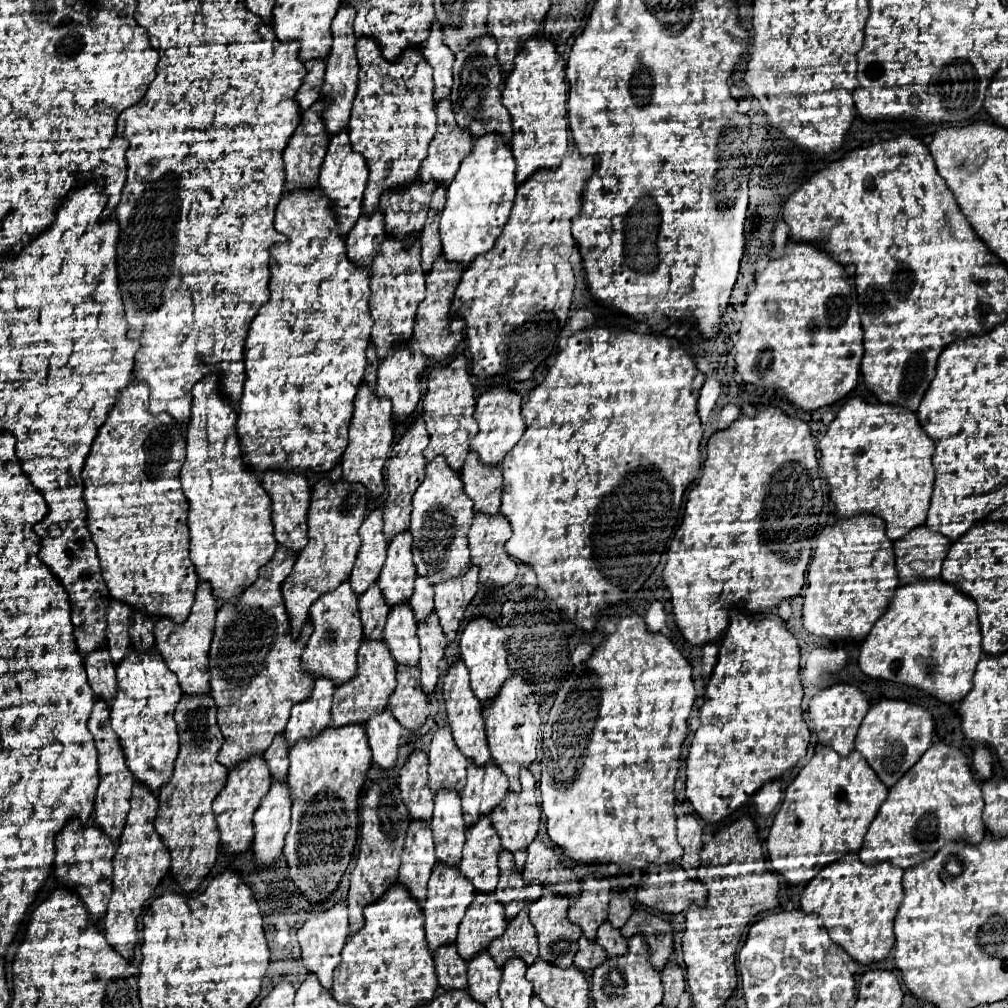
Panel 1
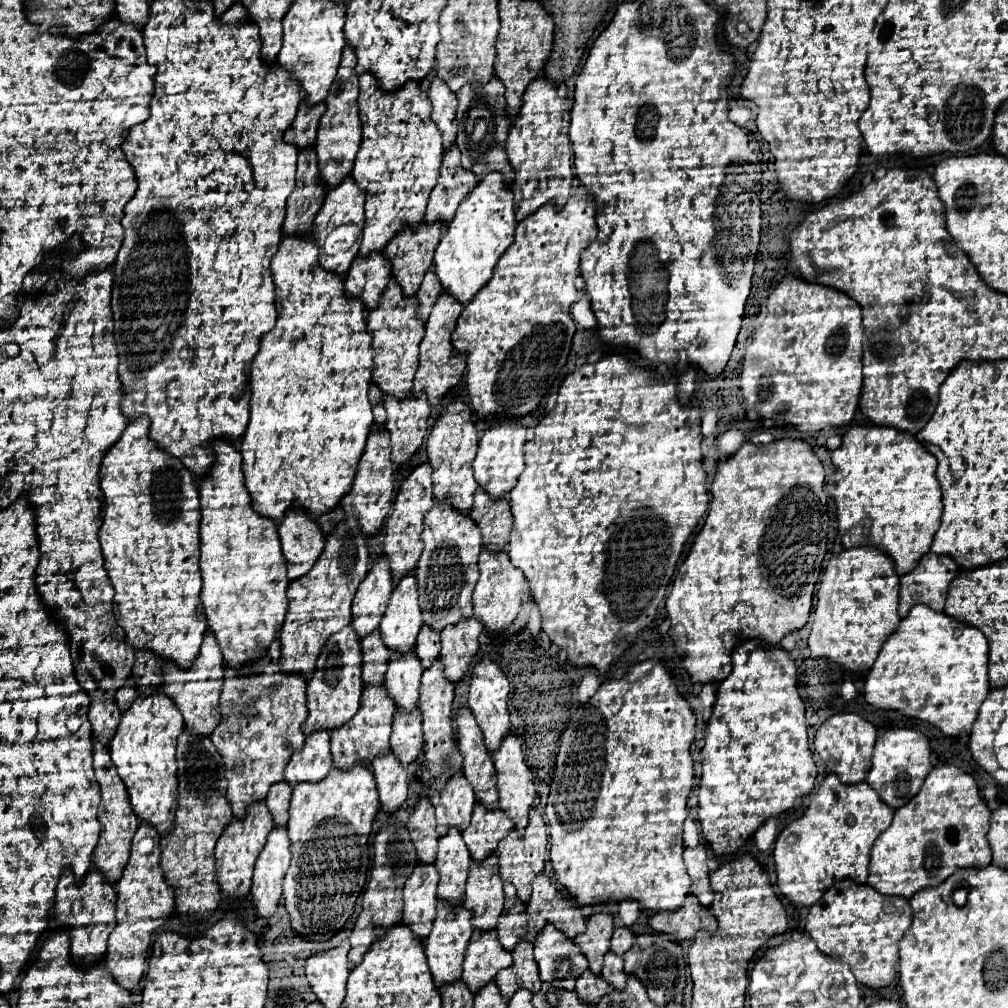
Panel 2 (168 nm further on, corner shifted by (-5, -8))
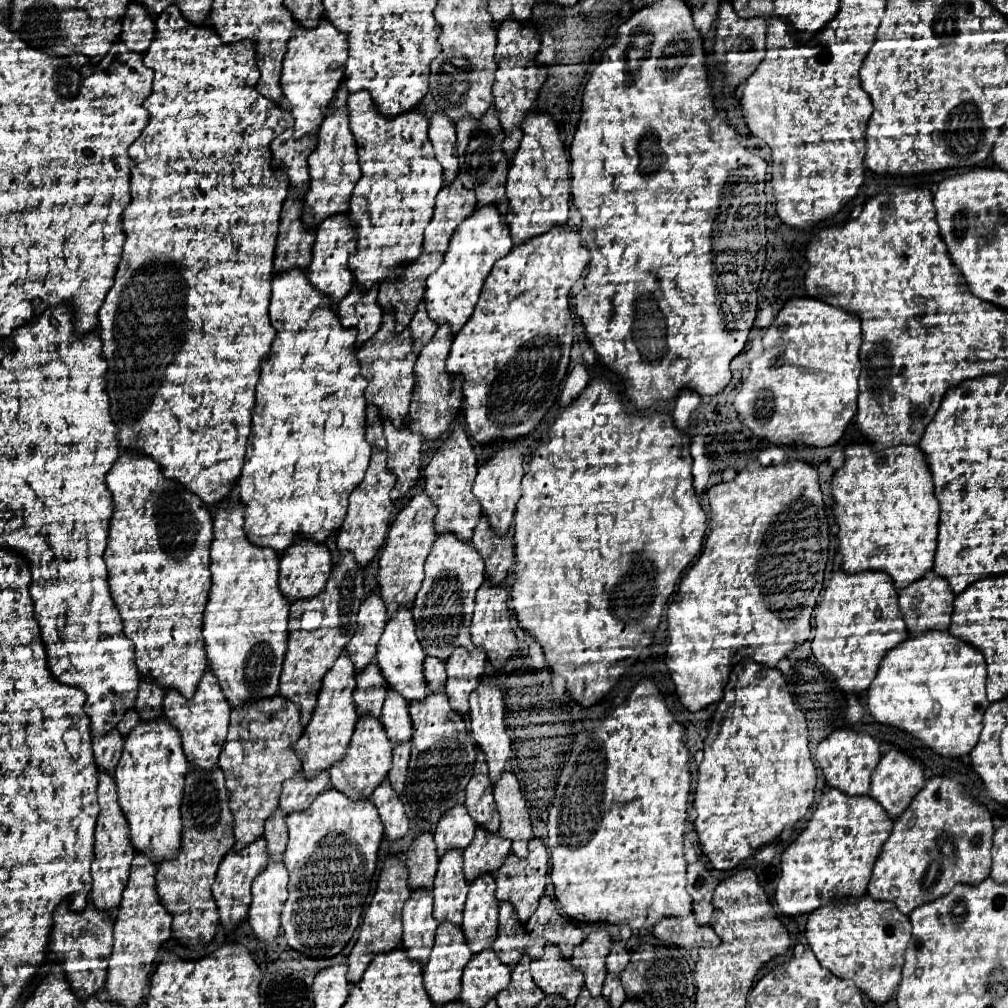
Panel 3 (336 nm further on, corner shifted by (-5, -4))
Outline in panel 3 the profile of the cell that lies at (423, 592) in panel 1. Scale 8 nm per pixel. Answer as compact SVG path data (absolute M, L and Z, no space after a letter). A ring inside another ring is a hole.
M426 655L426 659L424 659L424 677L426 677L430 689L436 689L436 687L444 685L444 681L446 681L444 661L438 659L438 657Z

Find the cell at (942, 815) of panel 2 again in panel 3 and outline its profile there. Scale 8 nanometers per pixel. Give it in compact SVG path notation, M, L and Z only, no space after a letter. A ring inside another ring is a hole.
M942 775L928 779L920 793L912 799L908 809L894 821L894 829L882 845L868 885L870 897L880 901L894 901L898 909L902 909L902 913L910 913L918 905L946 895L956 883L980 883L990 875L992 833L994 825L990 811L984 805L976 803L976 799L968 797L964 785Z

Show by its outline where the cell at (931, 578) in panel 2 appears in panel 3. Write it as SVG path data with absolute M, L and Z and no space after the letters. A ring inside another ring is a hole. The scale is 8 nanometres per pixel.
M930 571L926 577L898 591L898 605L910 633L926 629L948 629L954 593L948 579Z

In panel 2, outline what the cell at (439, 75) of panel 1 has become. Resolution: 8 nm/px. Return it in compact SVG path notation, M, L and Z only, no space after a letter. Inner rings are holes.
M434 77L428 97L432 101L432 119L438 125L438 131L444 139L444 149L450 149L456 139L456 95L442 83L438 77Z

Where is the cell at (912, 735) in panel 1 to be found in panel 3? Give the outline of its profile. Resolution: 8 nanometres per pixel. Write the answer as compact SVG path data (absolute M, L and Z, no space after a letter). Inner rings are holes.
M892 747L872 773L870 795L896 819L924 785L924 769L906 751Z

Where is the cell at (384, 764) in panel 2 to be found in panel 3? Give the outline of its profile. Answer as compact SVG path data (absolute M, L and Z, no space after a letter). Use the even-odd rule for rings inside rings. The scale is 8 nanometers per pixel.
M384 779L372 793L372 803L378 809L378 815L384 825L384 833L388 839L400 839L408 831L408 819L404 813L404 805L400 795L394 791L388 779Z

